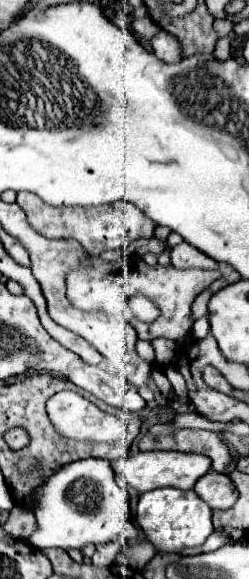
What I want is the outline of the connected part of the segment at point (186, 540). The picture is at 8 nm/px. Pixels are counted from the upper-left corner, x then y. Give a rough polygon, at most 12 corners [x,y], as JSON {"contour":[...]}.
{"contour":[[195,491],[143,493],[135,519],[157,553],[199,547],[213,533]]}

